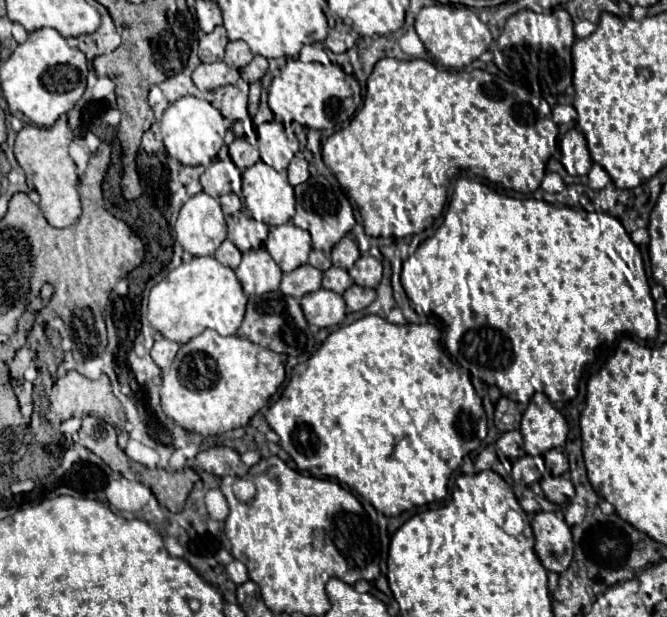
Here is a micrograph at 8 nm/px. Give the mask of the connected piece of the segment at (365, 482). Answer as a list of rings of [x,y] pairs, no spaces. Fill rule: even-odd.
[[[375,314],[365,316],[349,326],[343,326],[329,334],[329,338],[321,344],[321,348],[307,360],[305,374],[299,376],[299,380],[291,380],[287,388],[283,390],[281,398],[265,412],[265,420],[271,426],[273,432],[281,438],[281,448],[295,460],[297,468],[303,472],[309,472],[311,476],[325,476],[335,478],[341,484],[347,484],[351,490],[355,490],[363,500],[371,502],[375,510],[383,512],[385,516],[399,516],[405,510],[425,506],[437,500],[443,500],[447,496],[447,482],[453,470],[457,470],[463,462],[463,458],[477,450],[481,444],[479,438],[479,424],[485,420],[485,410],[482,400],[479,398],[471,379],[467,374],[461,372],[457,364],[449,360],[449,356],[441,348],[441,332],[433,324],[405,324],[397,326],[391,324]]]

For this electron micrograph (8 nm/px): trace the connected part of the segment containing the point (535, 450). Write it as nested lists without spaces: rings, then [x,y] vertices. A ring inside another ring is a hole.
[[[535,394],[523,413],[521,436],[529,456],[545,454],[547,450],[565,446],[569,424],[565,416],[549,402],[545,394]]]

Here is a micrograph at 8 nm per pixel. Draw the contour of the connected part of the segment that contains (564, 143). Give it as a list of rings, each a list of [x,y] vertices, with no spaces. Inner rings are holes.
[[[572,128],[559,142],[561,163],[569,174],[583,176],[593,164],[583,132]]]

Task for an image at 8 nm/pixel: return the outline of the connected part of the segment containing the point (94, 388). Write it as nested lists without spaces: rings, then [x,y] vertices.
[[[71,370],[67,372],[65,378],[59,378],[57,380],[57,394],[55,394],[55,410],[69,418],[73,414],[91,414],[95,418],[101,418],[105,420],[107,424],[113,424],[113,428],[117,428],[117,434],[119,434],[119,448],[123,450],[127,446],[127,432],[123,432],[123,422],[125,422],[125,412],[123,412],[123,406],[121,402],[113,396],[111,392],[111,384],[109,384],[109,378],[103,374],[101,378],[97,380],[89,380],[85,376],[81,376],[79,372]]]

